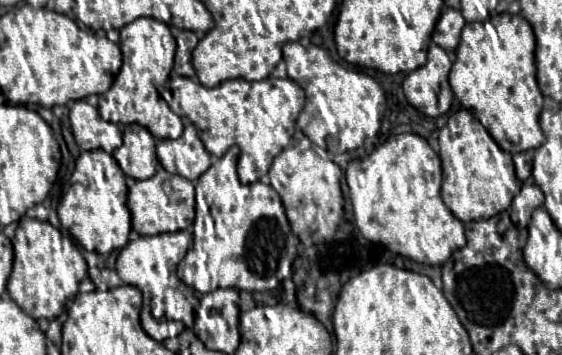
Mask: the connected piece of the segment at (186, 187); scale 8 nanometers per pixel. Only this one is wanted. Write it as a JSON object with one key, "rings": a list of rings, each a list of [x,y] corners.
{"rings":[[[159,168],[157,174],[149,180],[129,182],[129,210],[131,210],[131,224],[137,234],[155,236],[155,234],[163,234],[163,232],[185,230],[195,220],[193,182]]]}

